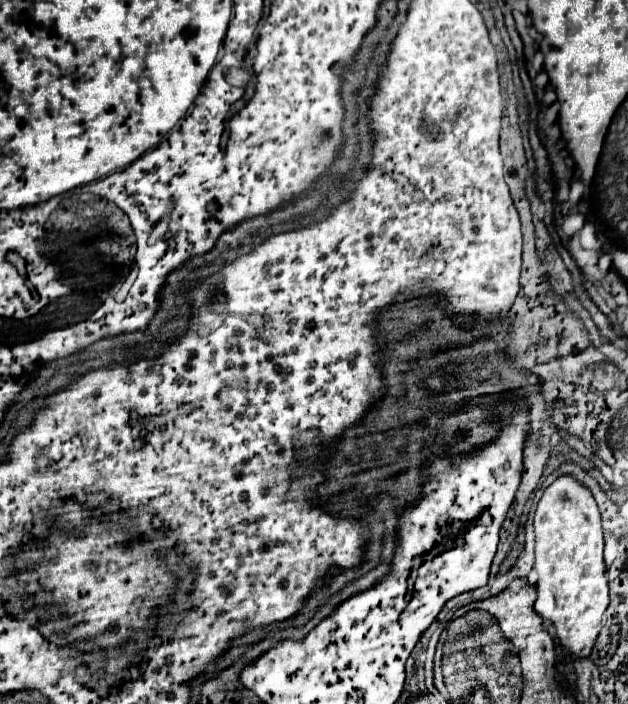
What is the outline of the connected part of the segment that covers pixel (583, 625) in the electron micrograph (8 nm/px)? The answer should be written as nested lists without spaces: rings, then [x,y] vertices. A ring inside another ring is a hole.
[[[560,475],[544,489],[534,513],[536,533],[536,603],[540,617],[550,619],[556,627],[566,653],[588,657],[602,627],[602,613],[608,607],[608,581],[602,557],[602,523],[600,511],[590,489],[572,475]]]

